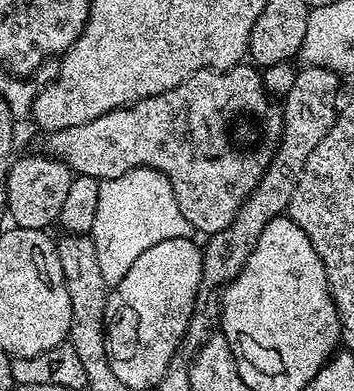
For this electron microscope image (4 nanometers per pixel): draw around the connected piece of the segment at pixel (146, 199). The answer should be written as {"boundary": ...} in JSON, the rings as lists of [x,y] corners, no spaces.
{"boundary":[[[143,166],[100,182],[98,216],[94,216],[90,236],[94,240],[94,252],[98,252],[102,280],[106,280],[110,288],[117,286],[122,276],[130,272],[134,260],[138,260],[146,248],[154,248],[154,244],[162,244],[162,240],[192,238],[193,234],[193,228],[186,216],[182,216],[174,190],[161,170]]]}

